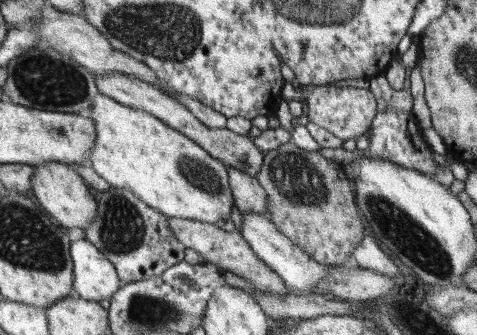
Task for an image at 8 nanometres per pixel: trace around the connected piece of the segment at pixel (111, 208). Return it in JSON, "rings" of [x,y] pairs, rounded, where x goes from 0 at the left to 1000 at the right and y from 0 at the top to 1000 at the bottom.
{"rings":[[[231,561],[214,573],[201,645],[172,693],[180,699],[176,716],[193,722],[243,794],[243,812],[260,854],[340,824],[352,800],[386,776],[390,734],[352,681],[348,645],[335,627],[302,609],[273,567]]]}

